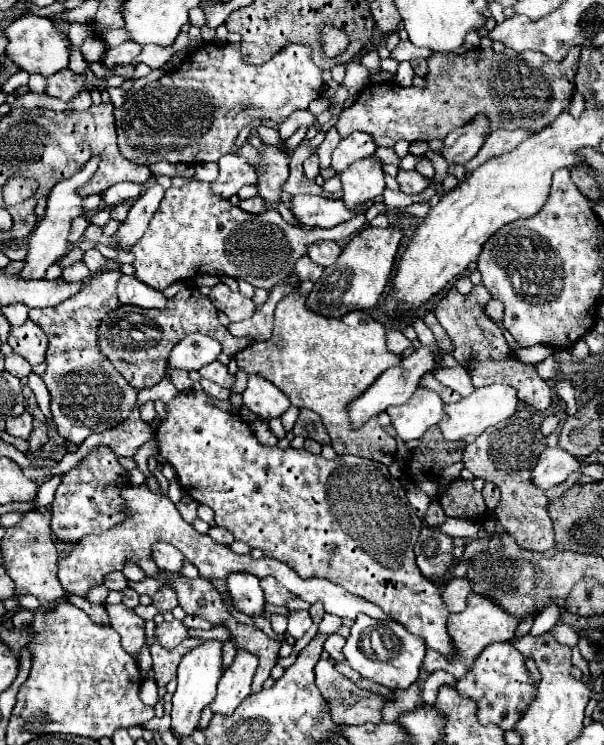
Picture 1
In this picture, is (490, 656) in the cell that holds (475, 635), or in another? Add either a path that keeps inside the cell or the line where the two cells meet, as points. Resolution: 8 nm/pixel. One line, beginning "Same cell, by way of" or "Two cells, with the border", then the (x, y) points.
Two cells, with the border (458, 680), (466, 675), (477, 655), (486, 646), (493, 643), (511, 641)

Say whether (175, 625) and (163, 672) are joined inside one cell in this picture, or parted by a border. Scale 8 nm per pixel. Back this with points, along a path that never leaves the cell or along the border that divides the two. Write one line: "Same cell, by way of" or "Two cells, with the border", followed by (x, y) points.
Two cells, with the border (158, 645), (164, 647), (165, 649), (173, 650), (176, 649), (184, 640)

